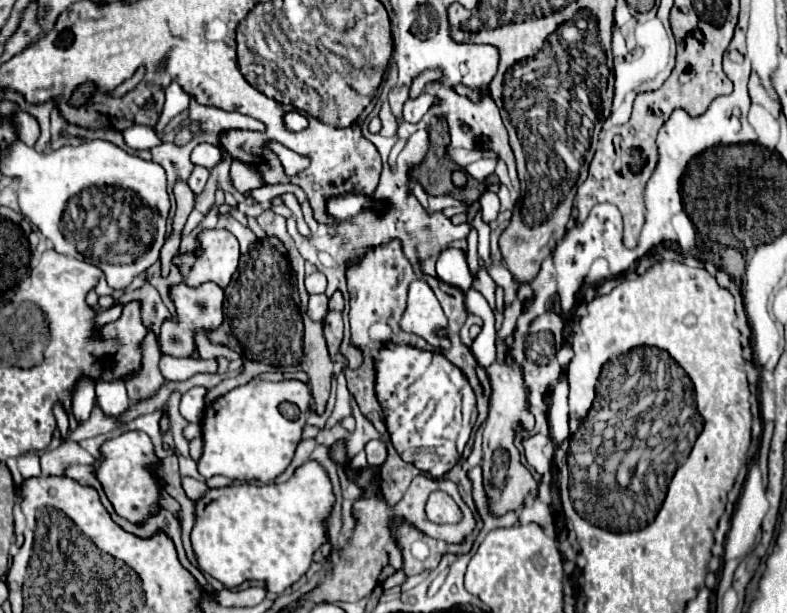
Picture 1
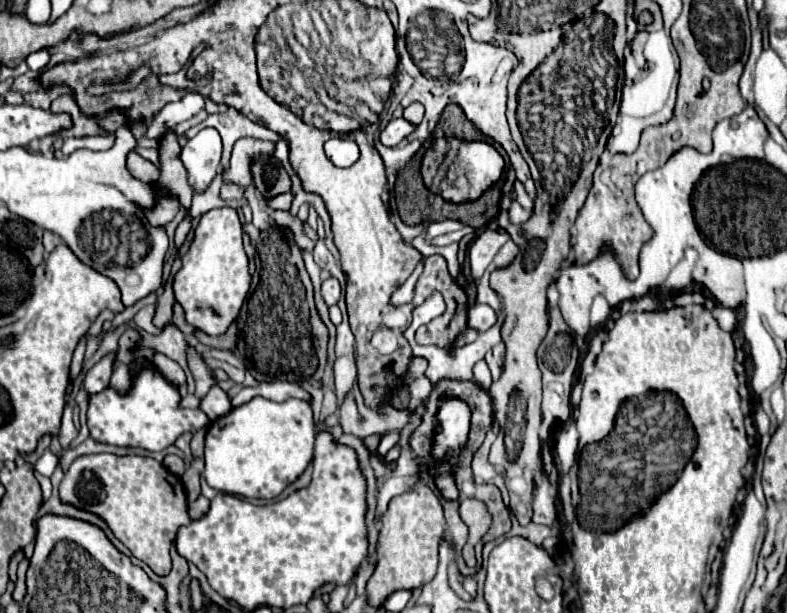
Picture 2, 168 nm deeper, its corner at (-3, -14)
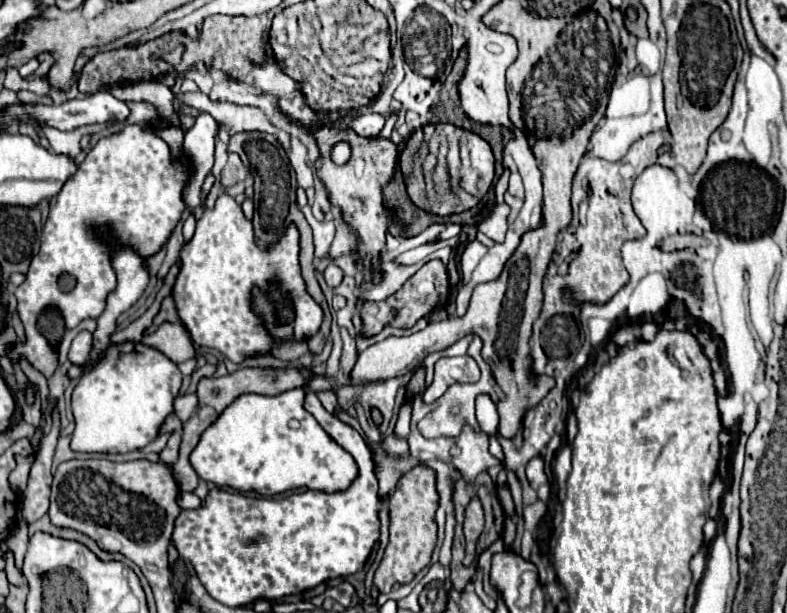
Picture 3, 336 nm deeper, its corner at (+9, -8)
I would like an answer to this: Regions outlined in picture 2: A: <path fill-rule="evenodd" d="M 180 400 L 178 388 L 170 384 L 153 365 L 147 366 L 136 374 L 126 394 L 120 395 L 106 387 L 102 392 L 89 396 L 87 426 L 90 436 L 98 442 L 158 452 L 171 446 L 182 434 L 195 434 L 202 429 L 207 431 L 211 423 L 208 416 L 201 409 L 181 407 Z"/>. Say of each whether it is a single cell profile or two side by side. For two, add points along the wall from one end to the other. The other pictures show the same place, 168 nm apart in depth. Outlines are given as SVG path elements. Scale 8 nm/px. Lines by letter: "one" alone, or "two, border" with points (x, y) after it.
A: one

